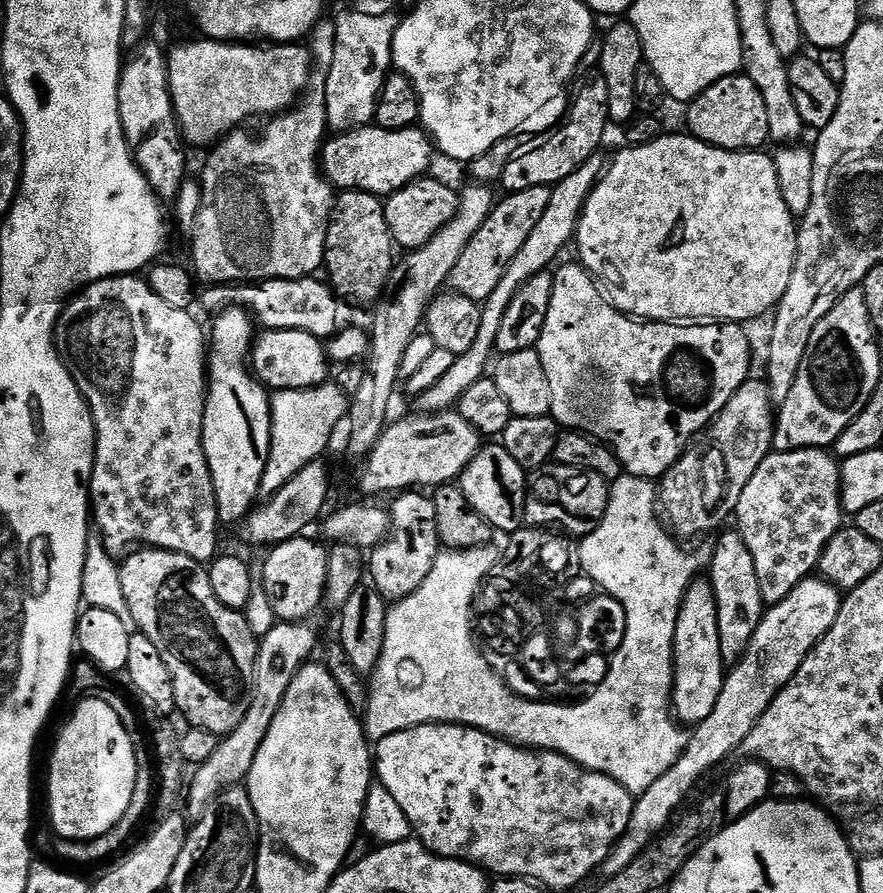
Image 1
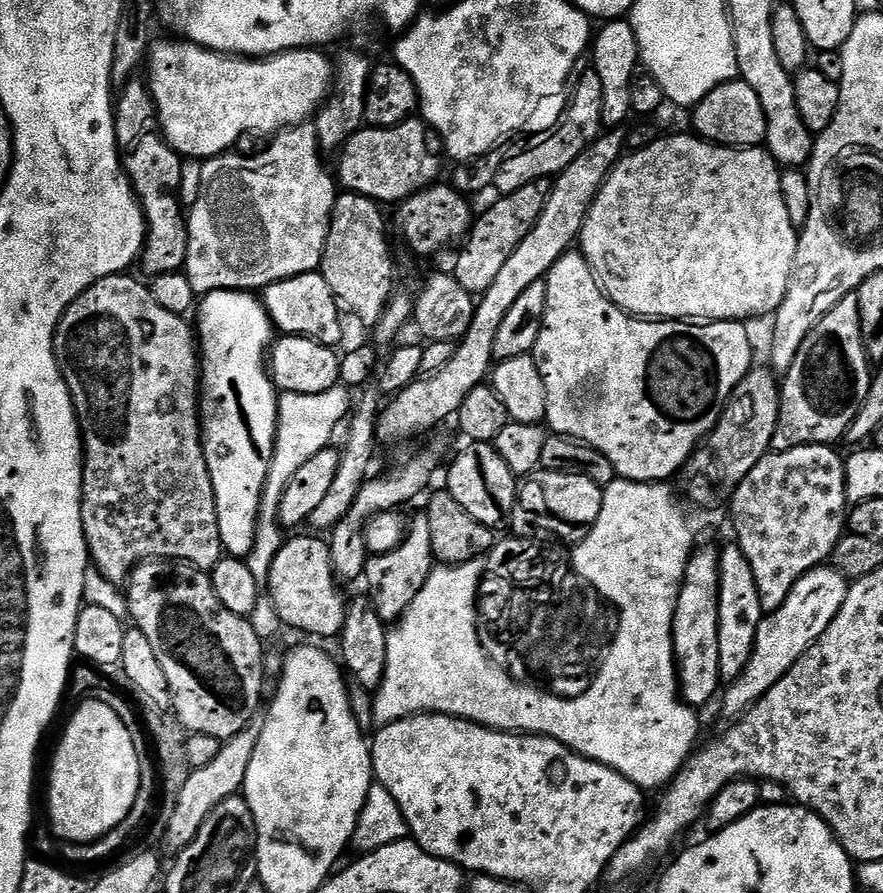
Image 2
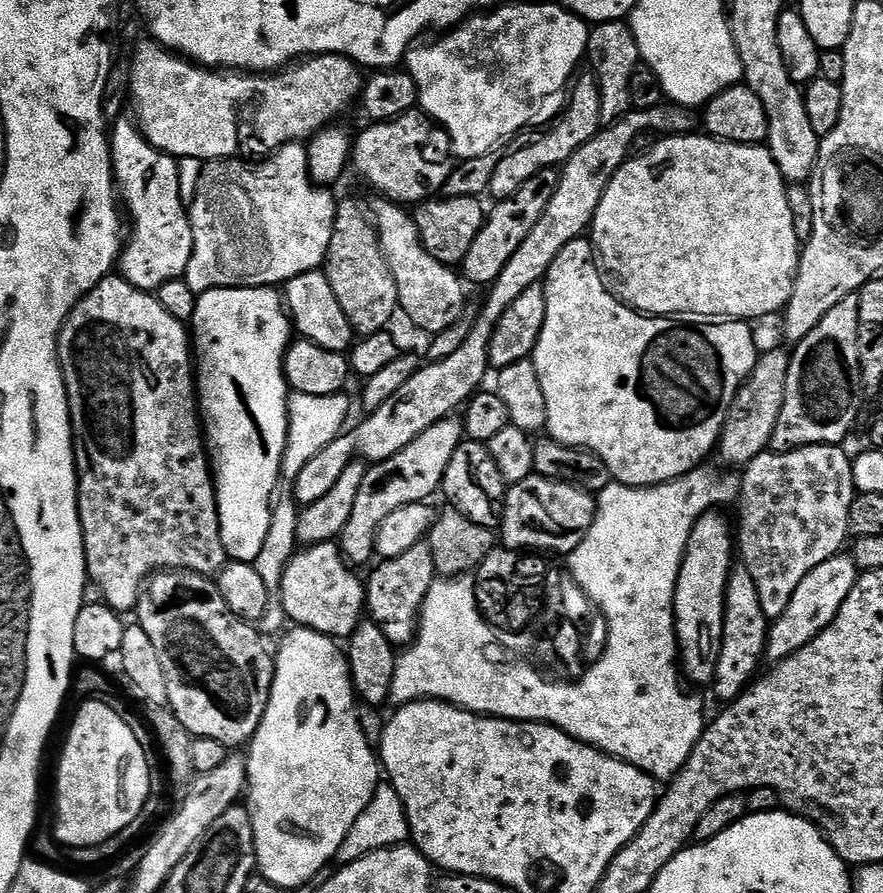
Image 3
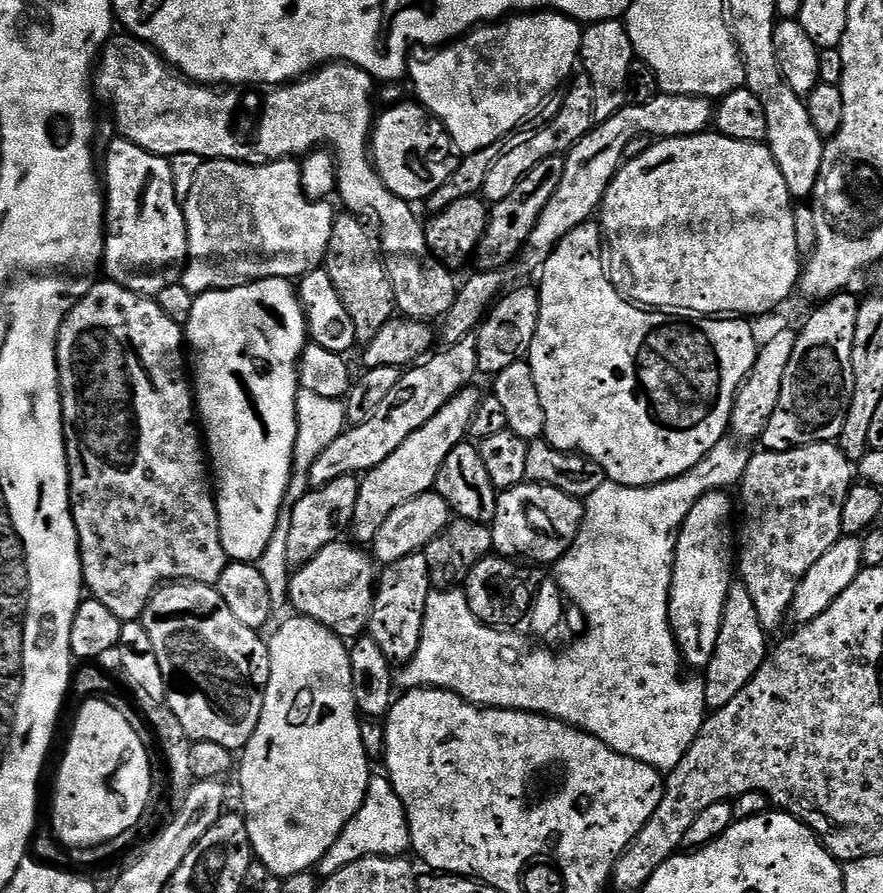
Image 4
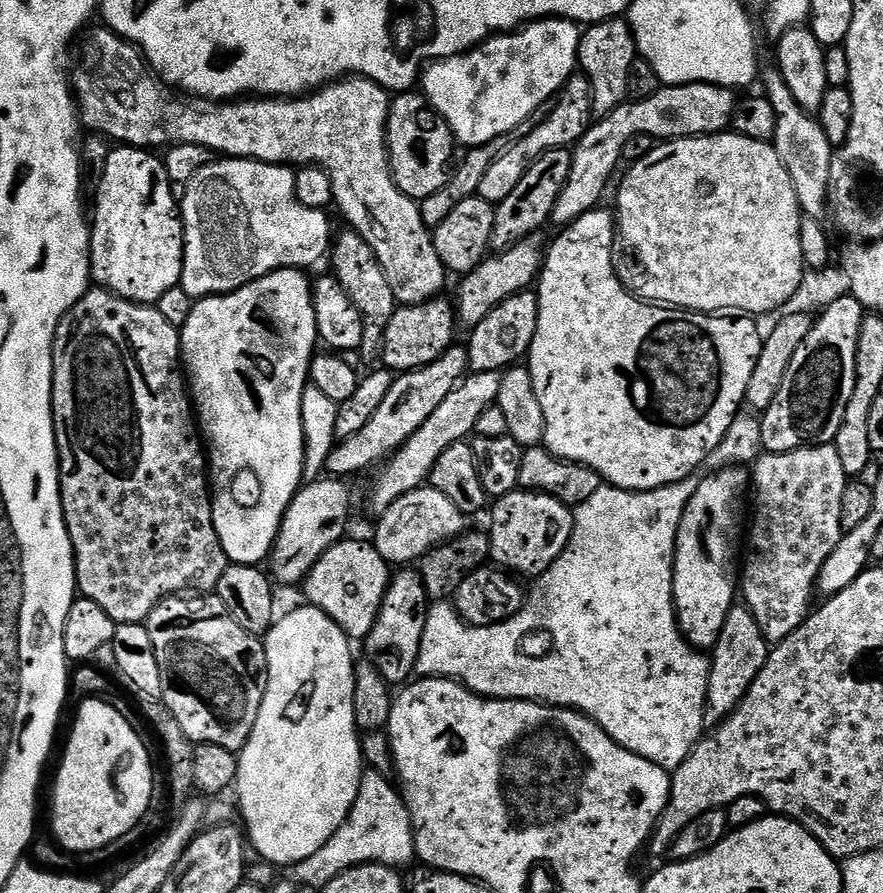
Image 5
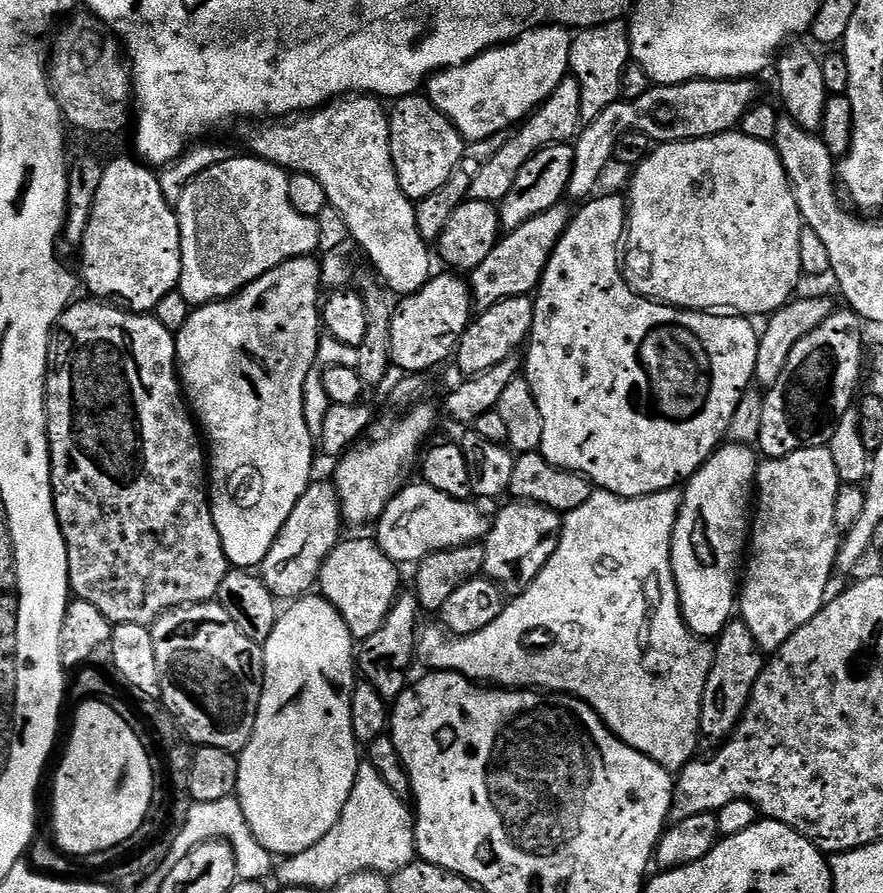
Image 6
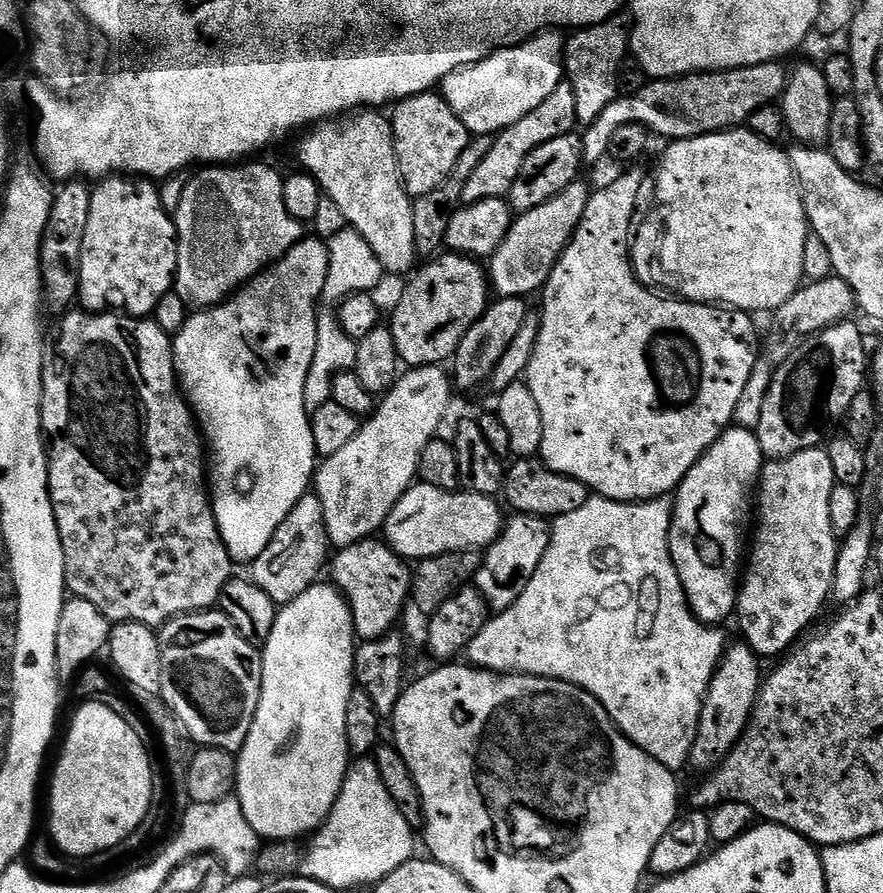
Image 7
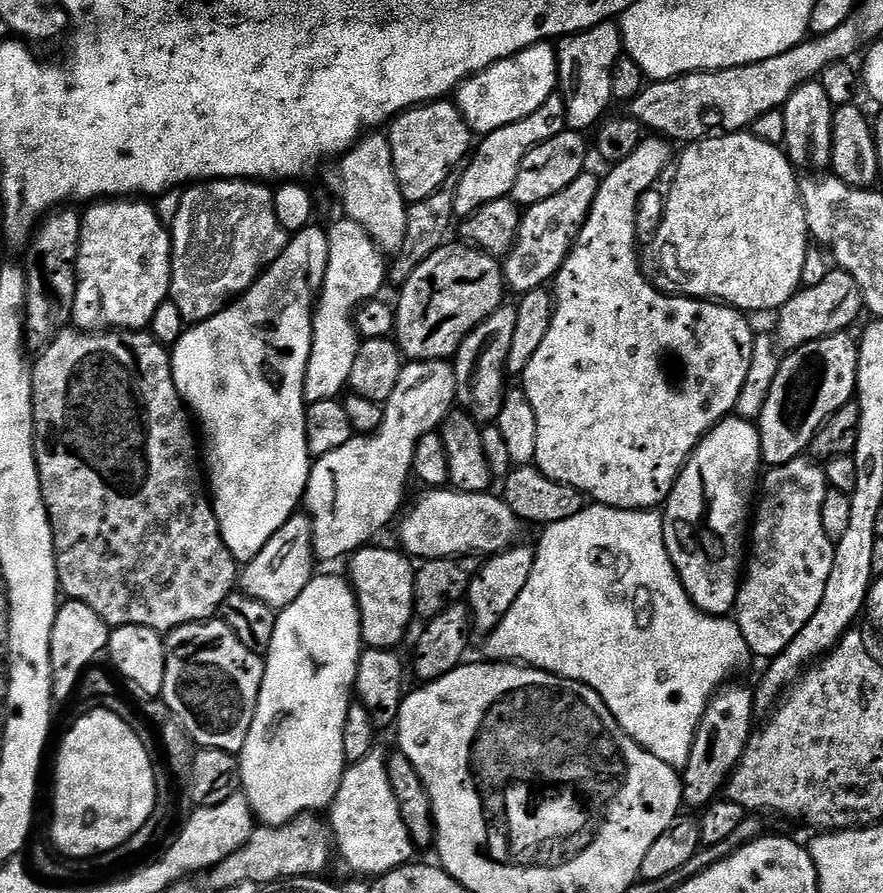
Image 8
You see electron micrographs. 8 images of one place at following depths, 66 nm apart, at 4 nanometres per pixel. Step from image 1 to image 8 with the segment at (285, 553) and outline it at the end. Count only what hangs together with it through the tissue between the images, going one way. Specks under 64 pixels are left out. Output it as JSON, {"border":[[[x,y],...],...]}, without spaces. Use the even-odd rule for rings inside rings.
{"border":[[[365,546],[353,552],[347,561],[347,579],[356,593],[360,608],[360,634],[368,648],[399,649],[408,627],[414,621],[414,578],[416,568],[403,551]],[[396,551],[396,552],[395,552]],[[412,563],[412,564],[411,564]]]}

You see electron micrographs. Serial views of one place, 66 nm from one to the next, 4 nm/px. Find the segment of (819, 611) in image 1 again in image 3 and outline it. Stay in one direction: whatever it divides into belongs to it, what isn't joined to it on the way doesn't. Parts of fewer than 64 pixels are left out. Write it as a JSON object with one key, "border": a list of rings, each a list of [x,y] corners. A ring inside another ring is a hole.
{"border":[[[841,554],[822,562],[822,566],[814,566],[806,578],[794,590],[794,598],[790,598],[790,606],[769,627],[768,639],[766,641],[766,656],[772,662],[785,660],[790,654],[794,654],[806,642],[810,642],[817,634],[828,625],[838,614],[842,602],[854,590],[858,579],[856,563],[852,561],[851,555]]]}

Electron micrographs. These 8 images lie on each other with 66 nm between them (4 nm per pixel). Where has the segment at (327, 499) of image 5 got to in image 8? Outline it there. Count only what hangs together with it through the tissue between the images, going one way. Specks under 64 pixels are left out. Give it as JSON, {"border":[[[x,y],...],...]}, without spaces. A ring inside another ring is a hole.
{"border":[[[307,514],[290,517],[283,526],[262,546],[253,560],[243,565],[238,576],[238,584],[250,598],[266,602],[266,606],[288,608],[302,590],[312,581],[314,575],[314,549],[312,547],[312,520]]]}

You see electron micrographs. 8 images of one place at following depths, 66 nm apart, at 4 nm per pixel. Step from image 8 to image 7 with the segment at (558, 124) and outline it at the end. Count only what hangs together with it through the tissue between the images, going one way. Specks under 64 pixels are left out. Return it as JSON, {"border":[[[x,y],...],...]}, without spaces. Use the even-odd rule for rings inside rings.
{"border":[[[561,82],[554,94],[542,102],[526,118],[514,122],[514,126],[505,128],[492,140],[492,149],[486,154],[482,162],[478,162],[476,169],[470,174],[470,178],[464,183],[464,204],[473,204],[479,200],[489,200],[495,196],[507,197],[509,190],[514,186],[526,158],[538,146],[563,136],[571,136],[577,131],[576,115],[578,109],[574,99],[574,90],[566,82]]]}

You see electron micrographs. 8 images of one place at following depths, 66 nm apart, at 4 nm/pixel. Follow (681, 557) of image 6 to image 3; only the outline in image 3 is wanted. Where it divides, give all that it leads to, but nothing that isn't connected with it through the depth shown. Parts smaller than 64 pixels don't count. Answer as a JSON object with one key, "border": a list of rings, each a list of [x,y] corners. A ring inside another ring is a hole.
{"border":[[[713,510],[696,520],[676,583],[672,614],[676,625],[678,660],[682,672],[696,684],[711,685],[716,678],[718,654],[724,633],[724,591],[734,567],[734,528]]]}

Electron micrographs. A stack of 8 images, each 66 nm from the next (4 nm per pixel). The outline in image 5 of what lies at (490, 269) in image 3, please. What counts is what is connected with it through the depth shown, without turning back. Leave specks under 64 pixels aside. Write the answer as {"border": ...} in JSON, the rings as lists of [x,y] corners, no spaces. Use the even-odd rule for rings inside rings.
{"border":[[[566,148],[550,150],[546,154],[542,154],[542,158],[538,158],[538,162],[534,162],[534,166],[530,166],[530,170],[524,175],[522,182],[518,182],[518,186],[514,186],[514,191],[501,204],[495,205],[493,249],[512,248],[518,242],[527,240],[529,236],[537,235],[541,231],[540,227],[551,221],[552,211],[566,186],[571,169],[572,152]]]}

